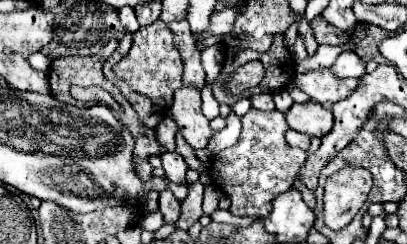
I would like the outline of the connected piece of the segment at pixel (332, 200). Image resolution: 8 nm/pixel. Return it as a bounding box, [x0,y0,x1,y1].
[324,169,372,227]

